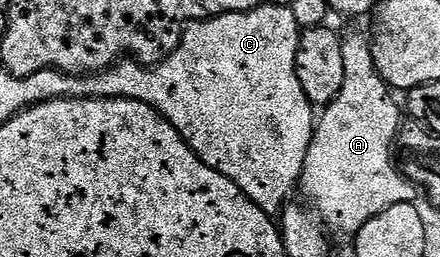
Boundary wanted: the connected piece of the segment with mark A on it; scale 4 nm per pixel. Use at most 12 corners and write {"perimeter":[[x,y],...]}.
{"perimeter":[[365,33],[317,119],[300,194],[353,236],[420,191],[396,161],[404,114]]}

